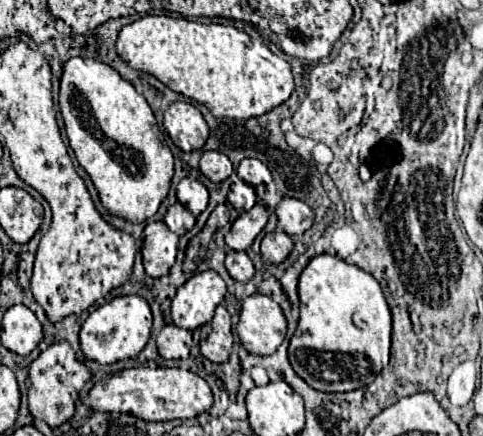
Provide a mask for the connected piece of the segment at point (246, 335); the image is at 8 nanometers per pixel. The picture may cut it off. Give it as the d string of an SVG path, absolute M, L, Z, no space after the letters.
M255 293L241 305L237 335L241 345L255 355L273 353L287 333L287 319L271 297Z

